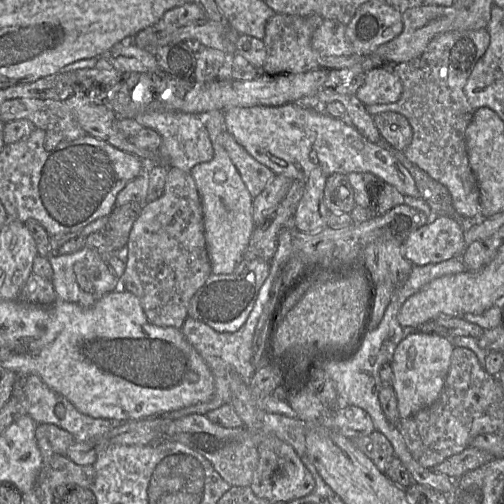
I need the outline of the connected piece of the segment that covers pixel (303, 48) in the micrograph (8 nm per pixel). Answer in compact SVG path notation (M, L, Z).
M275 14L265 26L263 42L266 59L261 71L268 75L298 74L320 68L320 54L311 46L311 37L316 28L311 26L305 17Z

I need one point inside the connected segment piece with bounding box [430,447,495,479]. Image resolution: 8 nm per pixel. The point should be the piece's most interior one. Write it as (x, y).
(471, 458)

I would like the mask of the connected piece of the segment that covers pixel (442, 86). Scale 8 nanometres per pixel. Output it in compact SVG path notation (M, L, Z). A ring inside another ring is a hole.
M487 28L440 33L429 42L419 57L391 66L402 83L402 94L397 102L365 106L373 117L383 112L395 112L408 120L413 138L403 154L444 185L451 195L456 212L471 220L483 218L479 188L469 166L465 144L465 131L475 109L467 100L464 86L489 44Z

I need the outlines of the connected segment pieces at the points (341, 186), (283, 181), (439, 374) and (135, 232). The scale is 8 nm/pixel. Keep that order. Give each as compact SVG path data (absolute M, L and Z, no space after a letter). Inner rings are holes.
M334 173L328 176L324 188L324 202L330 213L351 213L356 204L347 175Z
M275 175L265 189L253 199L252 218L254 228L261 225L276 210L288 193L293 180L283 175Z
M416 330L406 331L406 336L397 346L390 363L393 373L393 389L401 419L408 418L429 407L438 399L449 372L453 349L451 339Z
M178 168L168 169L164 193L157 200L143 205L130 231L127 251L128 258L120 278L120 288L138 297L149 323L181 329L192 296L212 274L205 244L202 206L191 173Z

